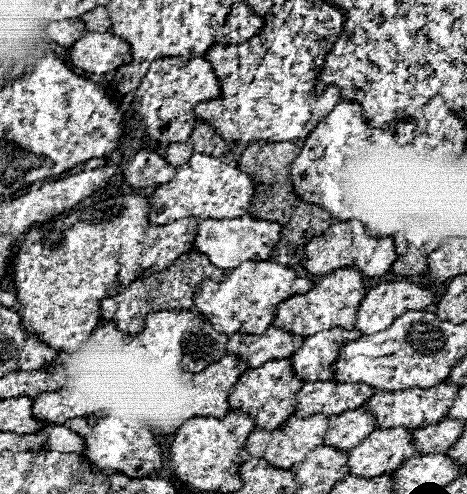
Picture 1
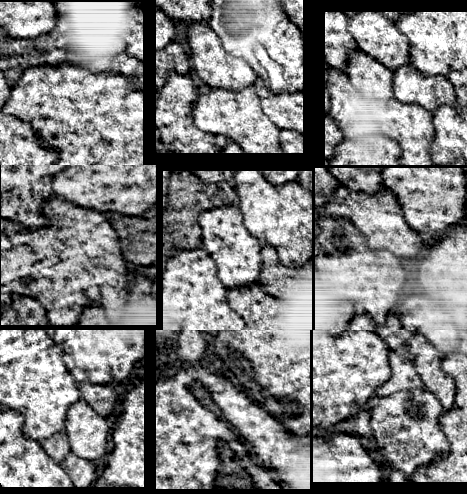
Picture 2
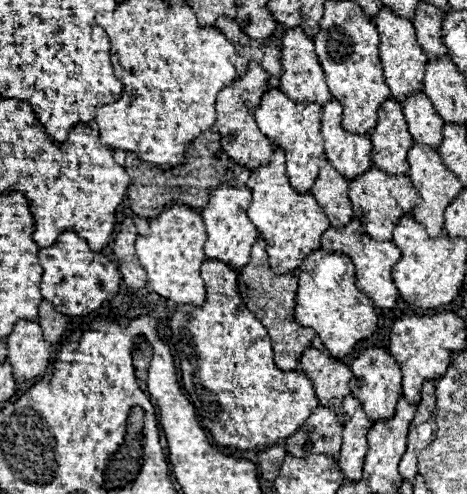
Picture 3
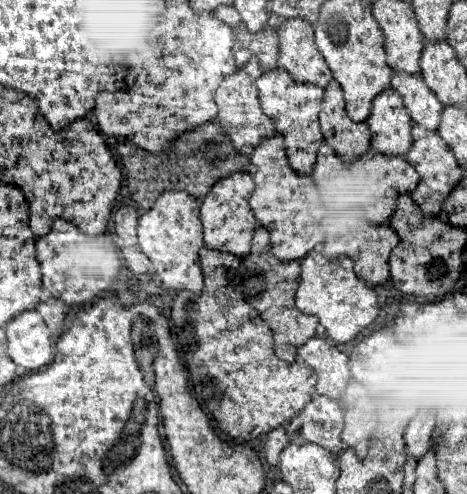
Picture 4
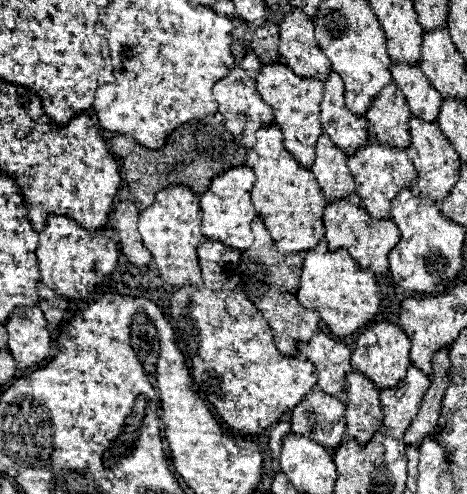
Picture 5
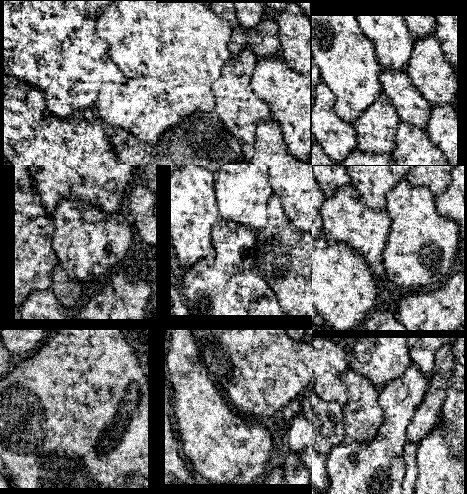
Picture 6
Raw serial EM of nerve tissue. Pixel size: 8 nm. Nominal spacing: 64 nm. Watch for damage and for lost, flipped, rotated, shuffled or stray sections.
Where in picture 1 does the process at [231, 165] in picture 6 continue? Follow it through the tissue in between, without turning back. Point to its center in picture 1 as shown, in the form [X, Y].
[226, 243]

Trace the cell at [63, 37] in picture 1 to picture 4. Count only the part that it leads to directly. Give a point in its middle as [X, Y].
[3, 369]

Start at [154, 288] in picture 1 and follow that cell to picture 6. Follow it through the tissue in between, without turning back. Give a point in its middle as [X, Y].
[286, 259]

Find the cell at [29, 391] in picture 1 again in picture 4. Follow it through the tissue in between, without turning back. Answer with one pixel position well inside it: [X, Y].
[361, 420]

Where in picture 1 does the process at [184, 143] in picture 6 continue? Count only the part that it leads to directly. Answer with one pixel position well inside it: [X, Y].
[268, 164]

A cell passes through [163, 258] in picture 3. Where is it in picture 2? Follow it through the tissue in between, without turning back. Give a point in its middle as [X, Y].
[193, 295]

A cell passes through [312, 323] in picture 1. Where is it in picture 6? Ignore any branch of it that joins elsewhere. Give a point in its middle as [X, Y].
[293, 99]

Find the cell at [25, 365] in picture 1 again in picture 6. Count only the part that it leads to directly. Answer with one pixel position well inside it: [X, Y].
[313, 422]

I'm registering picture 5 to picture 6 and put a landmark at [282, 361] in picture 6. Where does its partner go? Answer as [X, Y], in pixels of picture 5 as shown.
[273, 372]

